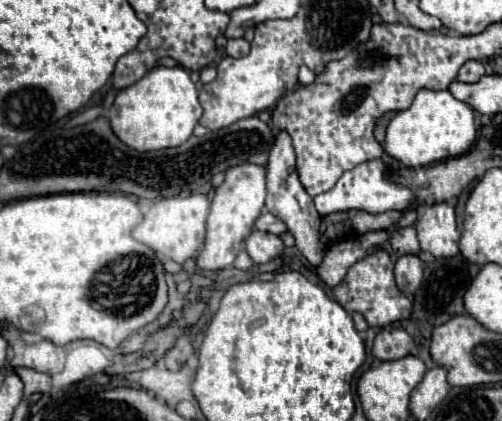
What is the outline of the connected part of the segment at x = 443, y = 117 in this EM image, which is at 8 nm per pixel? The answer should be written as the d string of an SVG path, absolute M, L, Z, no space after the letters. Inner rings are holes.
M420 89L412 105L404 111L398 111L392 117L386 129L384 149L390 157L394 157L406 167L414 165L420 167L466 153L474 143L474 137L476 137L474 111L466 103L458 101L450 91Z

